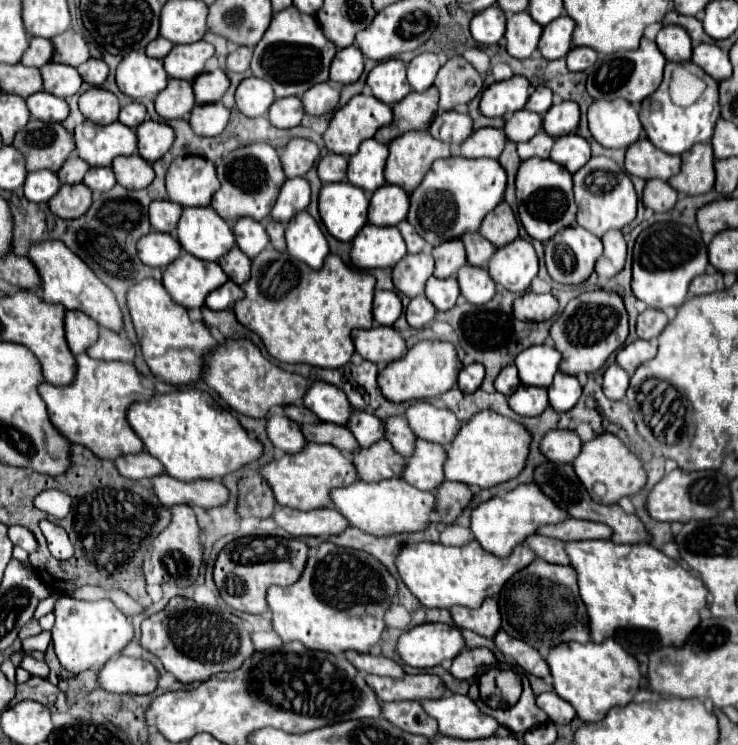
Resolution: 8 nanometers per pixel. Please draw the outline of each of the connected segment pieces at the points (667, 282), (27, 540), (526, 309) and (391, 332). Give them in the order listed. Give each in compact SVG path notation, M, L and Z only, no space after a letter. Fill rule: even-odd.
M660 222L646 228L638 238L632 254L632 292L638 300L646 302L650 308L664 310L668 306L682 306L688 294L692 278L706 272L708 254L706 244L700 238L698 230L690 226Z
M12 526L12 528L8 528L8 536L10 536L12 544L22 546L28 554L32 554L32 552L38 550L36 538L34 538L26 528L22 528L22 526Z
M526 292L514 304L514 316L528 322L546 322L558 312L558 300L552 294Z
M374 326L370 330L352 330L356 352L374 364L390 364L406 354L406 342L392 326Z

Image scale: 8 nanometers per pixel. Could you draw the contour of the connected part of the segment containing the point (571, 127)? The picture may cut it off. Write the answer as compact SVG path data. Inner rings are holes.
M562 102L562 104L552 106L552 108L544 114L542 128L546 130L546 134L558 138L558 136L576 132L578 120L580 120L580 108L578 108L578 104Z

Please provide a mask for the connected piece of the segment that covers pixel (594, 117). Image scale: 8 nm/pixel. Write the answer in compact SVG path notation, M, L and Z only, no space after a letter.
M596 100L588 110L588 124L604 148L628 148L642 134L638 110L628 100Z

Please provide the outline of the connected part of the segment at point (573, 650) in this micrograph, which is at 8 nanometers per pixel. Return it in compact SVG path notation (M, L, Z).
M612 638L596 644L568 642L548 650L546 656L554 692L574 706L578 718L584 722L598 722L614 706L626 706L640 688L640 668L638 662Z

